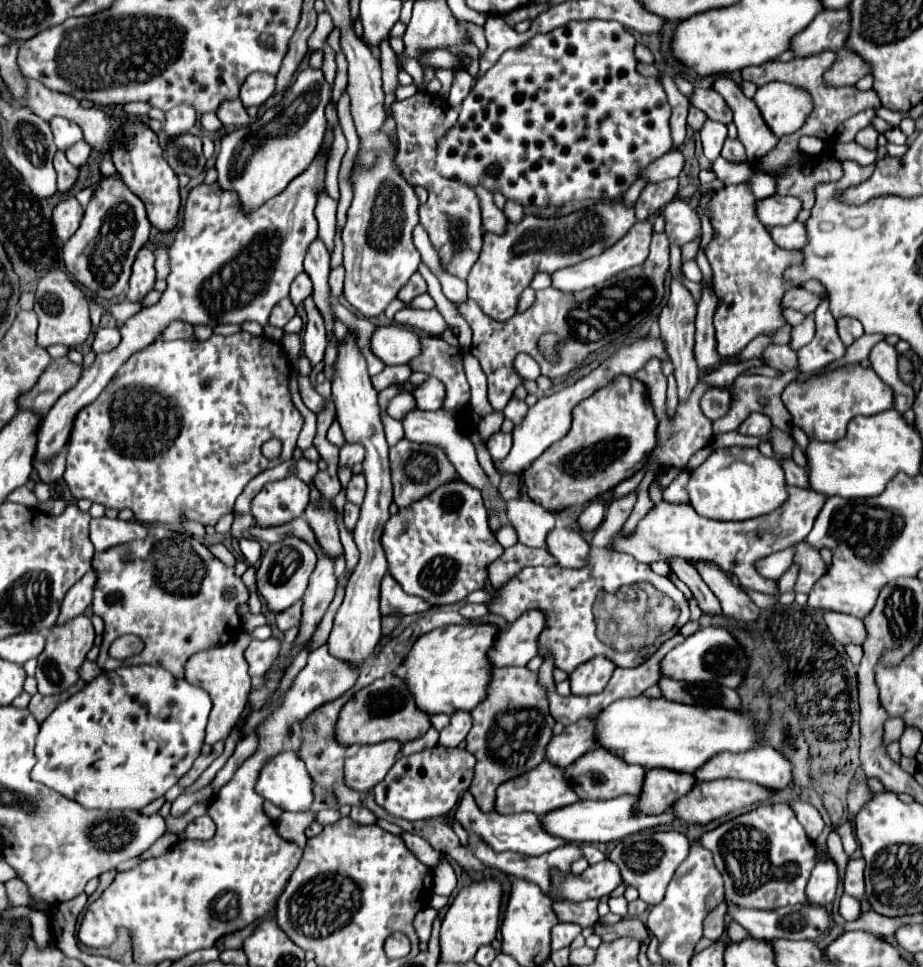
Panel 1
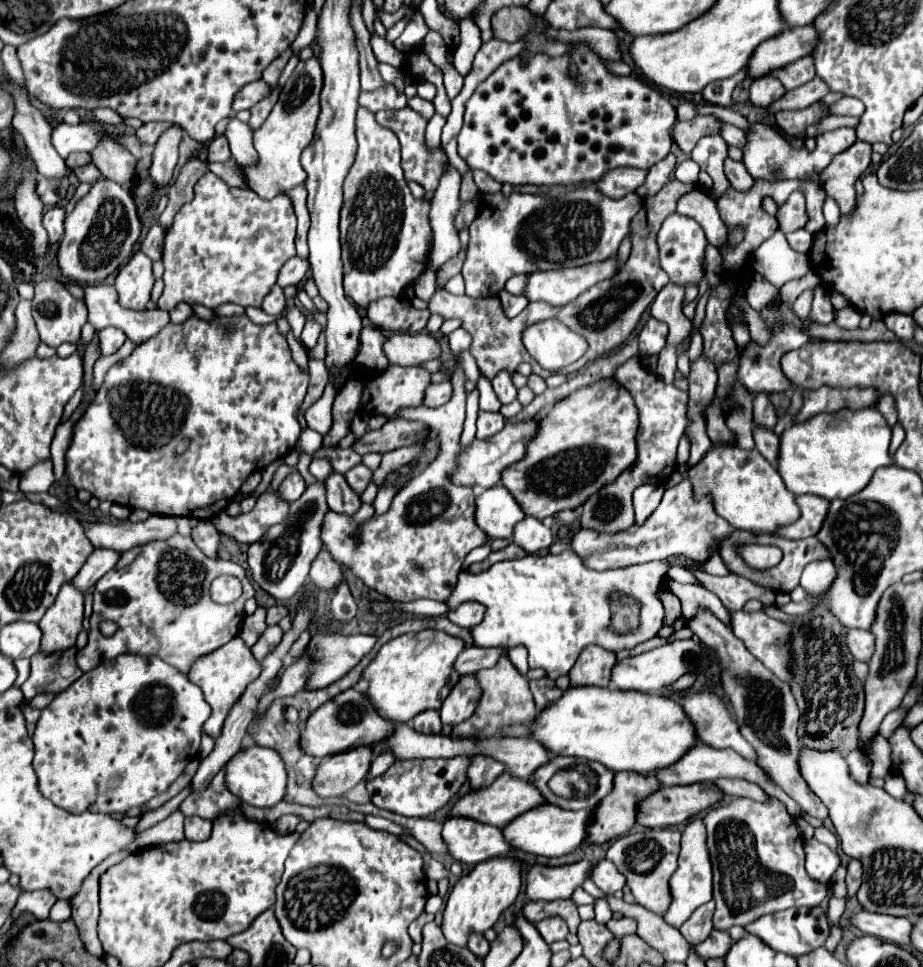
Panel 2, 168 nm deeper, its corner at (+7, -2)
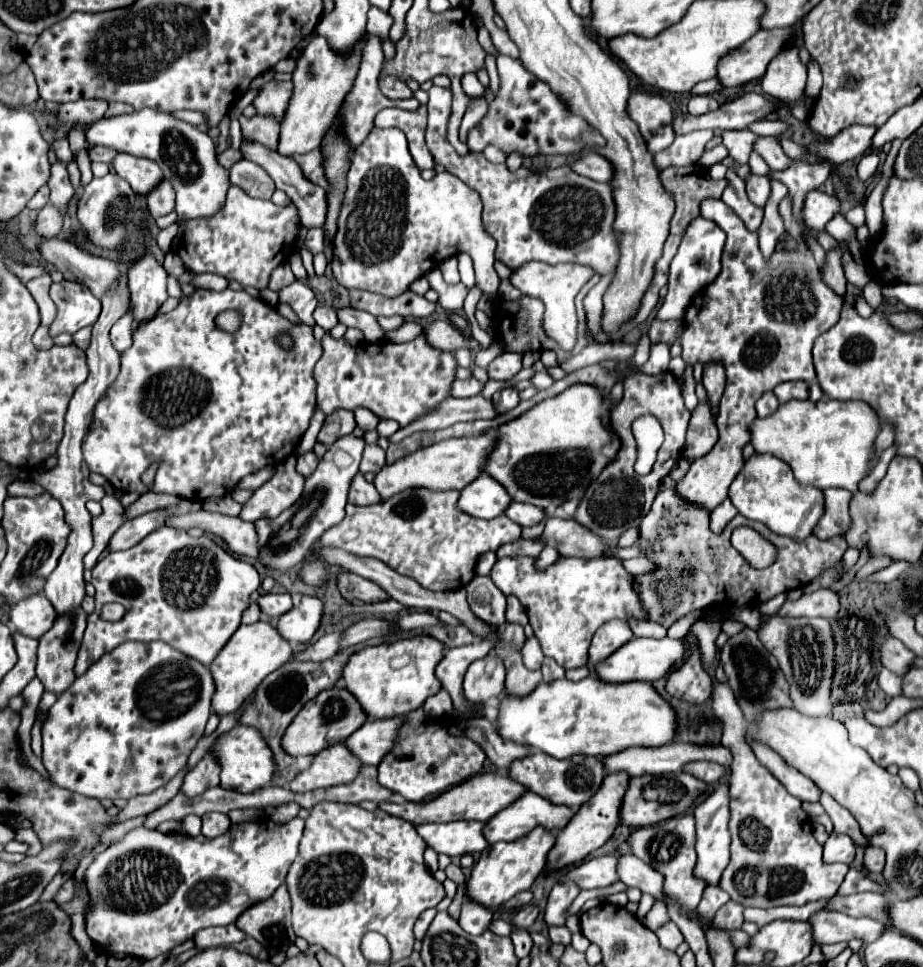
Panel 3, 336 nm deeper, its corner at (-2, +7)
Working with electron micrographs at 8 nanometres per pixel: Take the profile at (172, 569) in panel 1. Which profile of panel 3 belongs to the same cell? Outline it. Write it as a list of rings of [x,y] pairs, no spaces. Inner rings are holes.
[[[160,527],[158,531],[142,539],[138,545],[126,551],[116,551],[116,553],[110,551],[104,557],[100,557],[96,567],[92,569],[92,585],[96,589],[96,595],[94,595],[96,607],[88,617],[84,641],[74,665],[74,673],[78,677],[84,675],[88,667],[96,663],[104,653],[116,649],[120,643],[126,643],[126,641],[160,639],[172,645],[174,649],[182,651],[184,655],[190,655],[204,665],[210,665],[218,657],[222,647],[228,643],[228,639],[234,635],[234,631],[240,627],[242,611],[250,605],[250,595],[260,587],[260,575],[252,563],[230,555],[206,535],[202,535],[200,539],[194,539],[184,529]],[[110,601],[122,603],[126,607],[126,613],[120,621],[112,623],[100,617],[102,605]]]

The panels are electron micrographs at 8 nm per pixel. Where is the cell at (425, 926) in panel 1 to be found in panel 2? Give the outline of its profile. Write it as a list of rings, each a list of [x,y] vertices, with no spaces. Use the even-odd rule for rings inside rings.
[[[423,912],[417,920],[411,922],[411,926],[409,926],[409,936],[413,938],[413,942],[421,942],[421,930],[423,930],[423,926],[425,926],[427,922],[431,922],[431,920],[433,920],[433,914]]]

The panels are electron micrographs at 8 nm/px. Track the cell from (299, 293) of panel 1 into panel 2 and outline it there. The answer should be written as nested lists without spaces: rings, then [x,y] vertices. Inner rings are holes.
[[[295,256],[293,260],[289,260],[289,264],[285,264],[285,268],[281,268],[277,284],[279,284],[281,288],[295,286],[297,282],[301,282],[301,278],[303,278],[305,272],[307,272],[307,268],[309,268],[309,262]]]

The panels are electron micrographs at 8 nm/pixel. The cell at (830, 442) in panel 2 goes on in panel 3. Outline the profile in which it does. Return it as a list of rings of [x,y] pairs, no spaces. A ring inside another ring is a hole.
[[[828,397],[816,403],[792,399],[748,425],[750,443],[756,453],[770,453],[786,461],[800,483],[810,483],[818,489],[846,487],[852,493],[858,491],[858,483],[866,477],[878,431],[878,417],[866,403],[842,403]]]

